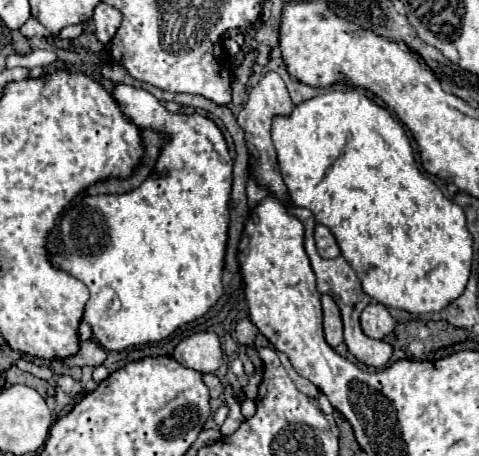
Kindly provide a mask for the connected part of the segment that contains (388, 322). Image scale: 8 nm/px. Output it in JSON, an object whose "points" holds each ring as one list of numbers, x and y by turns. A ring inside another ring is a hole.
{"points":[[368,304,360,314,362,332,370,338,384,338,394,330,394,318,382,304]]}

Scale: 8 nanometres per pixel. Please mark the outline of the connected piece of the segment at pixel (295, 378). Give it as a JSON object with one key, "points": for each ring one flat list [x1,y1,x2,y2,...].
{"points":[[278,352,278,356,280,356,280,362,282,362,282,366,286,368,286,372,290,374,290,378,292,378,292,382,296,384,296,388,300,390,300,392,304,392,306,396,310,396,310,398,316,398,316,394,318,394,318,388,308,380,308,378,302,378,294,368,292,368,292,364,290,364,290,360,282,354,282,352]]}

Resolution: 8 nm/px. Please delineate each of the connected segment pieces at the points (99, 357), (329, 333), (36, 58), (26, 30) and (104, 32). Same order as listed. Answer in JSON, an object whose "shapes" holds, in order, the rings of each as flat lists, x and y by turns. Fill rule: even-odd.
{"shapes":[[[86,340,86,342,82,342,80,344,80,350,78,350,78,354,74,354,74,356,70,356,70,358,66,358,64,362,68,364,68,366,100,366,104,364,104,360,106,360,106,350,104,348,100,348,100,344,96,342,96,340]],[[328,294,322,296,322,310,324,310,324,338,332,348,336,348,342,342,342,320,336,302]],[[34,50,28,56,18,56,12,54,6,58,6,68,14,68,14,66,28,66,28,68,36,68,36,66,46,66,52,64,56,60,54,52,48,50]],[[31,16,19,30,22,35,27,38,34,36,49,38,54,36,51,32,44,28,44,26,42,26,42,24,40,24,40,22,38,22,38,20,36,20,36,18,34,18,33,16]],[[98,4,94,10,94,24,96,24,96,36,102,44,108,44,112,40,112,36,116,34,118,26,120,26,120,12,108,4]]]}

